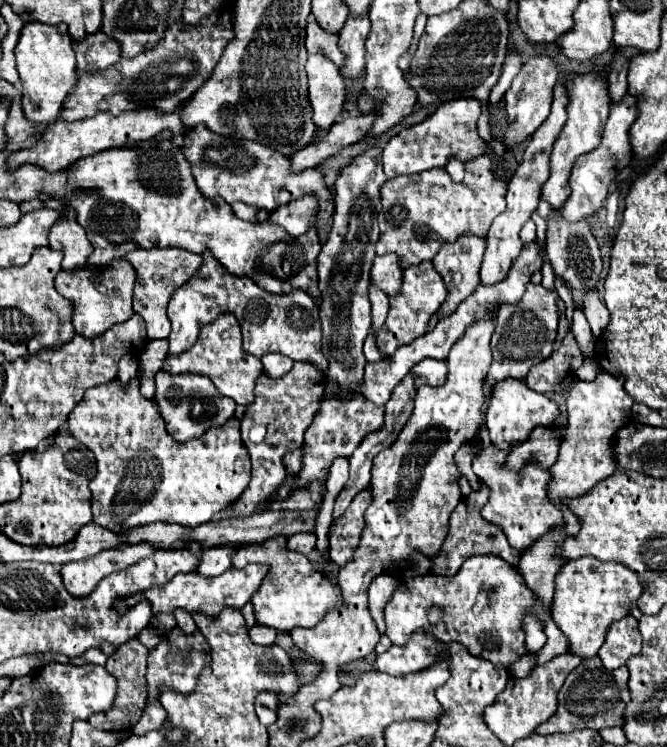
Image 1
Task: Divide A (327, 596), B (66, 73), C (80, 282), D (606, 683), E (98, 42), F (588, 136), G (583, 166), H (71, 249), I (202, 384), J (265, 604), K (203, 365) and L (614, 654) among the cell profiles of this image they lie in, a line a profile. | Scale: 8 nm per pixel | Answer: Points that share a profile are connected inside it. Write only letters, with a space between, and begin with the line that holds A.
A J
B
C
D
E
F
G
H
I
K
L

